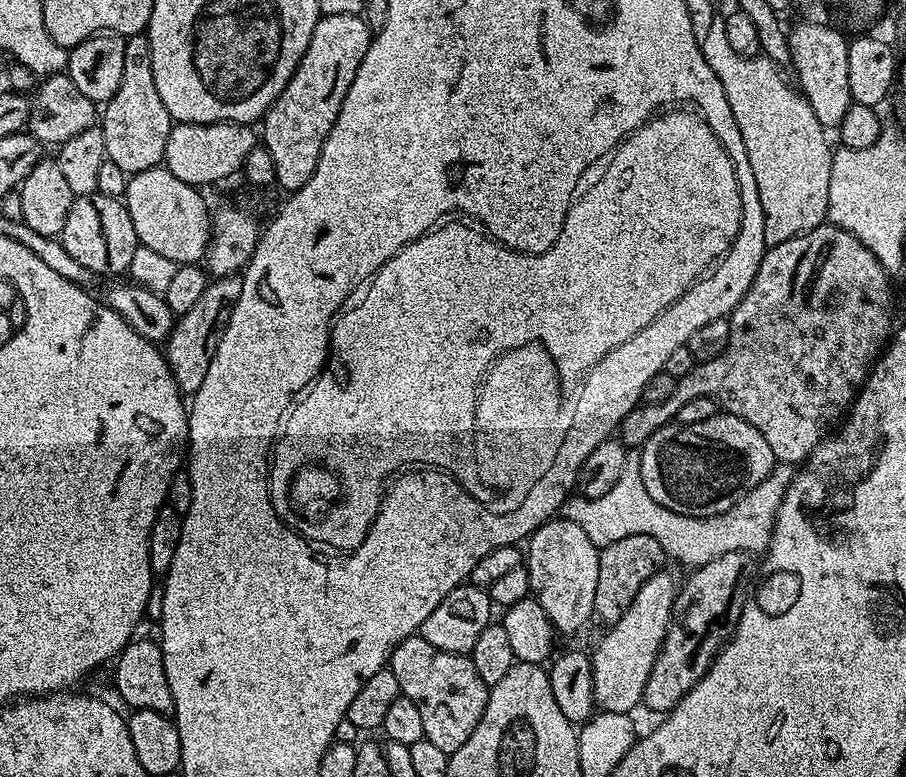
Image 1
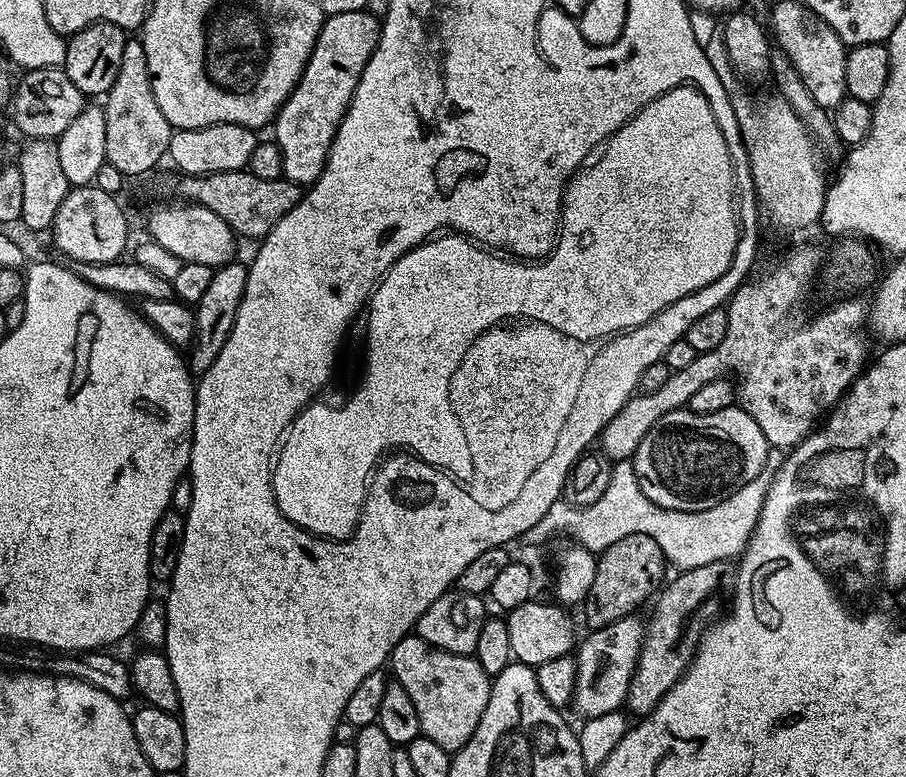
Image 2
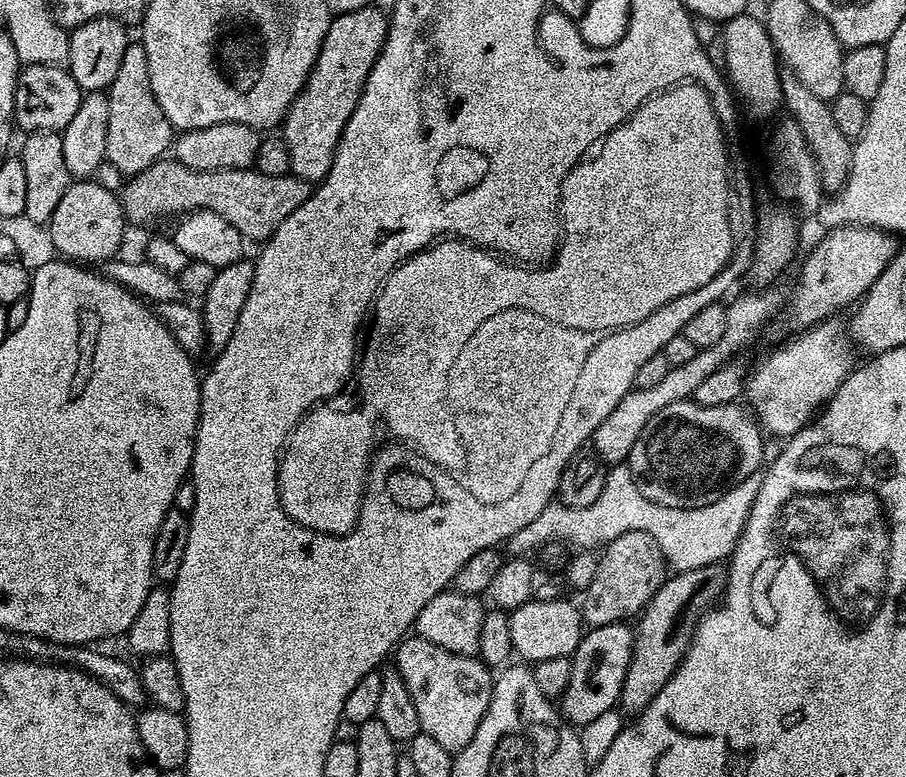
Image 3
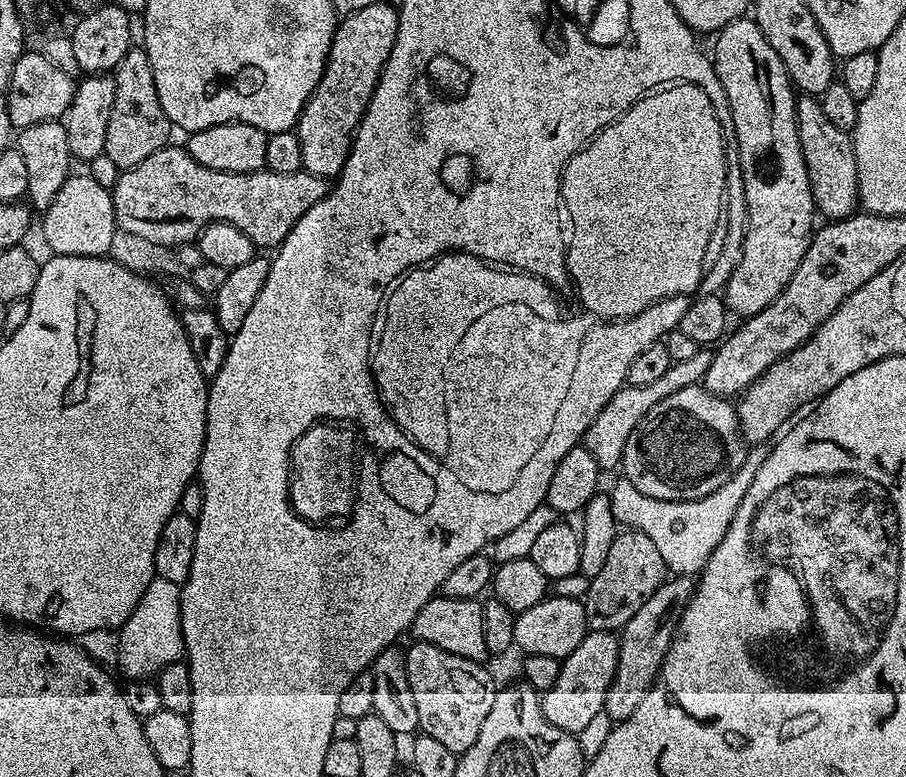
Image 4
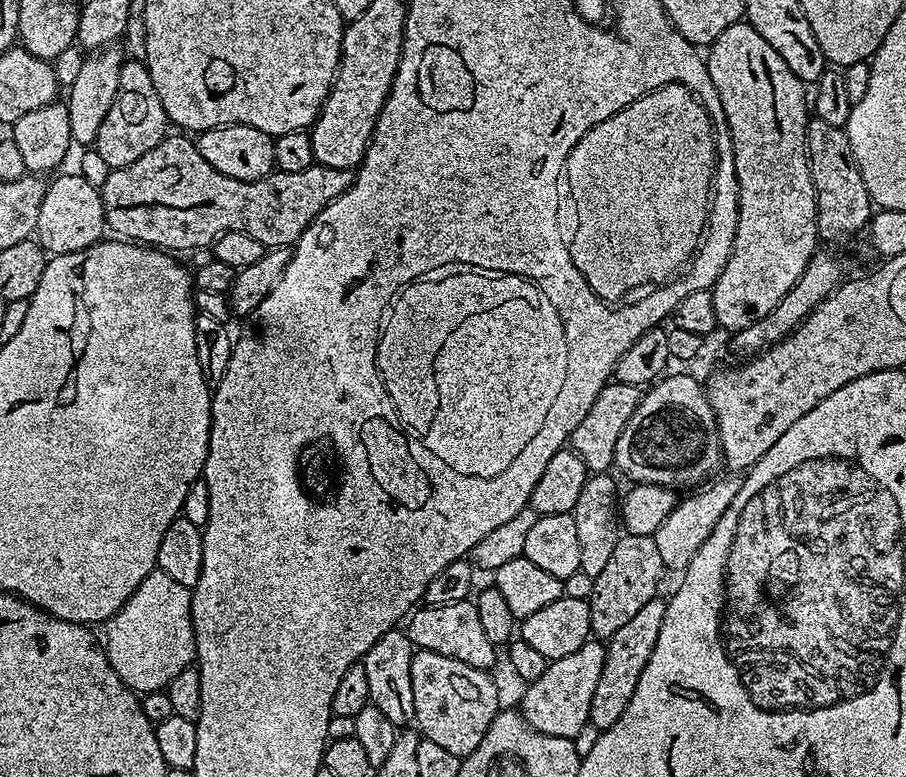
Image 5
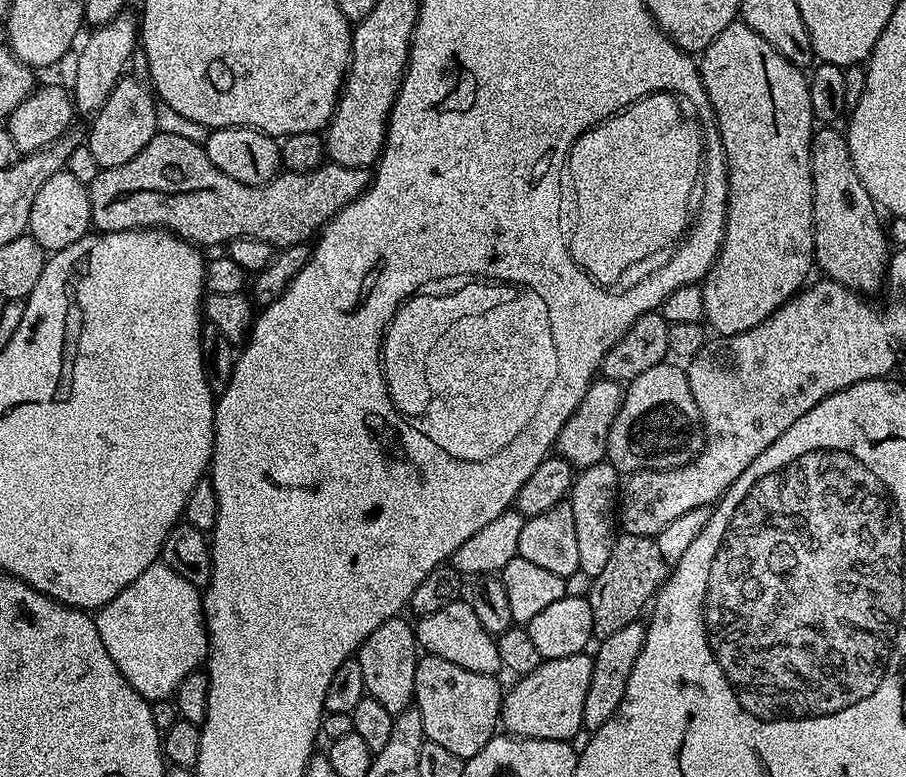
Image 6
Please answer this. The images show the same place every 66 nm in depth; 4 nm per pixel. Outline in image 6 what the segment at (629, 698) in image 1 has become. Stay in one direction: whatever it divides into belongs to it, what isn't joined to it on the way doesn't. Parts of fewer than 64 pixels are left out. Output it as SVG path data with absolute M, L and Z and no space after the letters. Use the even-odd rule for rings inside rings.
M587 651L574 654L570 658L554 658L553 660L544 660L534 670L530 670L530 674L519 677L515 681L516 685L512 689L505 691L502 696L500 705L500 724L505 733L513 736L519 736L525 740L567 740L572 741L574 734L578 734L584 728L582 722L582 706L586 706L586 690L590 690L590 674L594 674L594 666L592 665L592 656Z

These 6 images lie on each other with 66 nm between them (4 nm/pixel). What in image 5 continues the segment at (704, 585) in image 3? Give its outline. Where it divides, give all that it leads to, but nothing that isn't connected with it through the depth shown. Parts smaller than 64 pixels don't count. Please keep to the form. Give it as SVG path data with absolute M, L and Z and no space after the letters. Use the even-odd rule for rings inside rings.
M657 598L646 602L626 626L620 627L614 635L607 637L604 653L606 662L602 662L602 675L598 677L598 686L594 690L594 698L590 702L588 722L591 727L603 730L614 726L618 718L622 718L622 710L626 710L626 702L634 698L634 690L638 686L638 678L642 678L642 670L646 670L646 662L650 662L650 654L654 654L654 642L658 642L658 630L662 630L662 618L666 614L666 603Z

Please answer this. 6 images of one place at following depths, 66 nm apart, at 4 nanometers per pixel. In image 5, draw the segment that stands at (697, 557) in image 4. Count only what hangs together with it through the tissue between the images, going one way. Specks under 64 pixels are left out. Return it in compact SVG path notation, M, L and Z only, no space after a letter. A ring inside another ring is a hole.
M728 474L725 480L720 480L717 484L709 483L701 487L693 496L688 496L677 503L676 508L666 518L655 534L655 542L658 546L658 554L662 554L662 562L665 569L676 571L676 574L683 573L689 562L694 558L694 554L710 538L714 526L718 526L718 518L726 514L726 506L734 502L734 494L738 494L741 477L736 474Z

